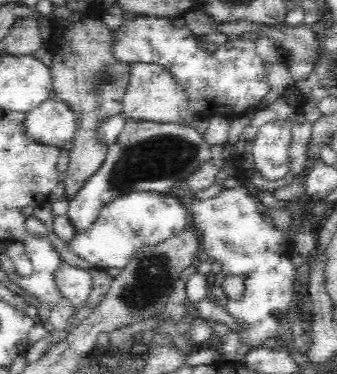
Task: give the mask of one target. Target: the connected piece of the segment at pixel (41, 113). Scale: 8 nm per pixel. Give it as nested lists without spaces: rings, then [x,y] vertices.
[[[57,94],[27,113],[27,121],[30,138],[56,149],[74,139],[78,126],[76,111]]]

